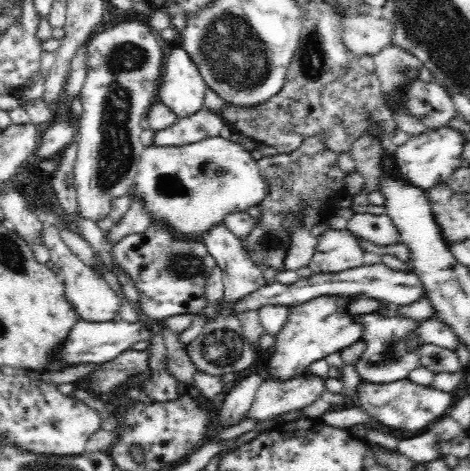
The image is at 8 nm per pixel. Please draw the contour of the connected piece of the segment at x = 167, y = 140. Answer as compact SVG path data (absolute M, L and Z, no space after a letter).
M206 109L179 118L172 126L153 134L153 144L160 147L182 146L220 136L226 124L222 117Z

